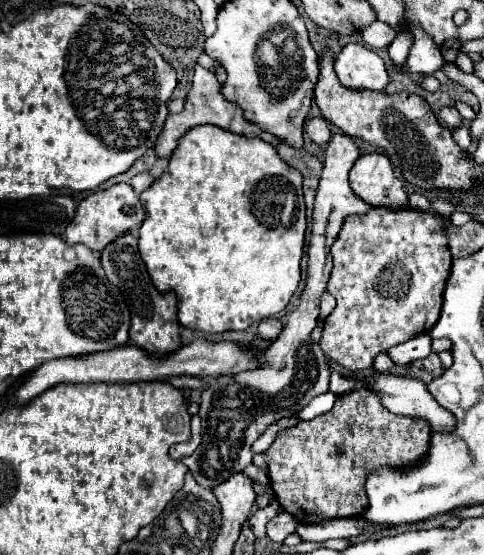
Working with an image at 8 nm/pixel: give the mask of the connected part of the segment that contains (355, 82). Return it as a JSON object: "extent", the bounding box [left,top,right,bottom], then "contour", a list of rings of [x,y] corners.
{"extent":[333,44,389,90],"contour":[[[347,44],[333,66],[339,82],[351,90],[385,90],[389,84],[385,62],[361,44]]]}

